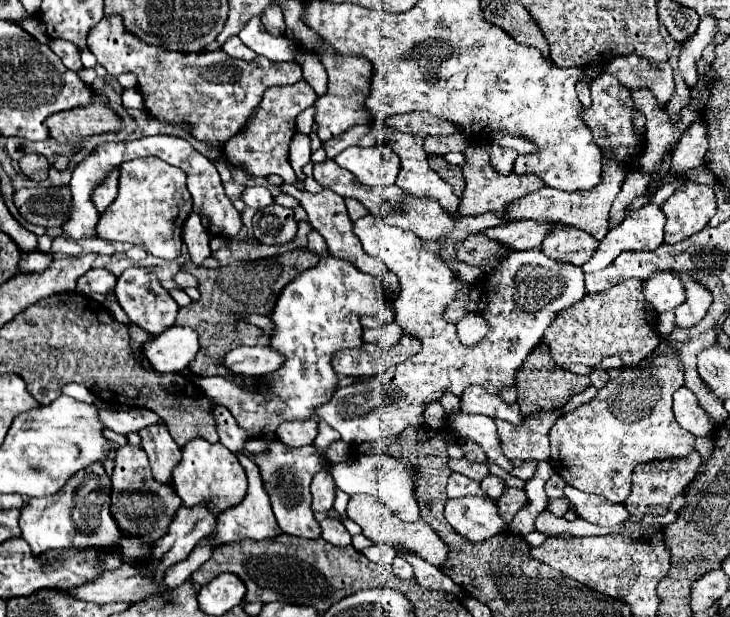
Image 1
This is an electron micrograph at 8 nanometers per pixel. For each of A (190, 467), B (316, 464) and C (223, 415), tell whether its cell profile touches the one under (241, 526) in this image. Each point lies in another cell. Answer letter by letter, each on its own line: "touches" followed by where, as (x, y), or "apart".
A: touches (247, 482)
B: touches (264, 484)
C: touches (244, 448)

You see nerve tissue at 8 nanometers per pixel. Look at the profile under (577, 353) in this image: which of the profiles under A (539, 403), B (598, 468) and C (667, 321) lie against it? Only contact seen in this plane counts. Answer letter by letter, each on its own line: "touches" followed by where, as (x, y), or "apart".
A: touches (549, 354)
B: touches (647, 356)
C: touches (656, 325)

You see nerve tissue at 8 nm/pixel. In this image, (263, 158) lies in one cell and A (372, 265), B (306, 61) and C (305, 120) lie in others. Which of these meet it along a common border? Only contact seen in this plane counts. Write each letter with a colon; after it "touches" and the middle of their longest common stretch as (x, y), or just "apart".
A: touches (291, 184)
B: touches (311, 86)
C: touches (299, 114)

